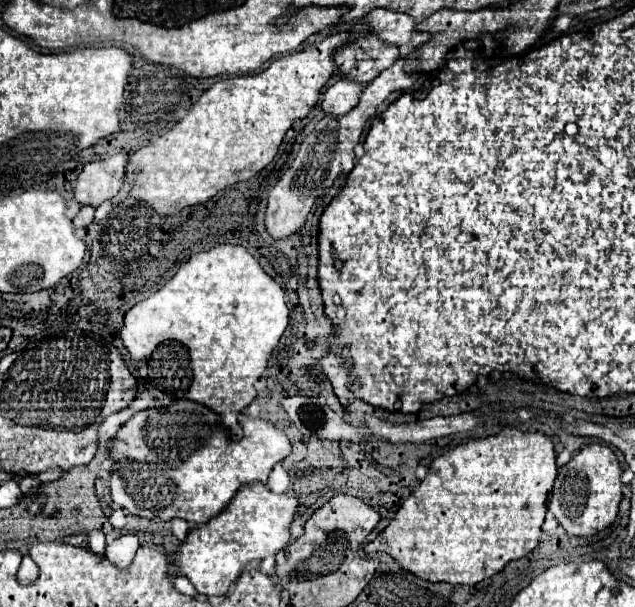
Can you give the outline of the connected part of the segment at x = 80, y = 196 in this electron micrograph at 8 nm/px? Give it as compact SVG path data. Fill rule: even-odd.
M116 154L106 160L90 162L78 174L74 188L74 200L80 206L100 206L102 202L114 198L122 188L126 156Z

